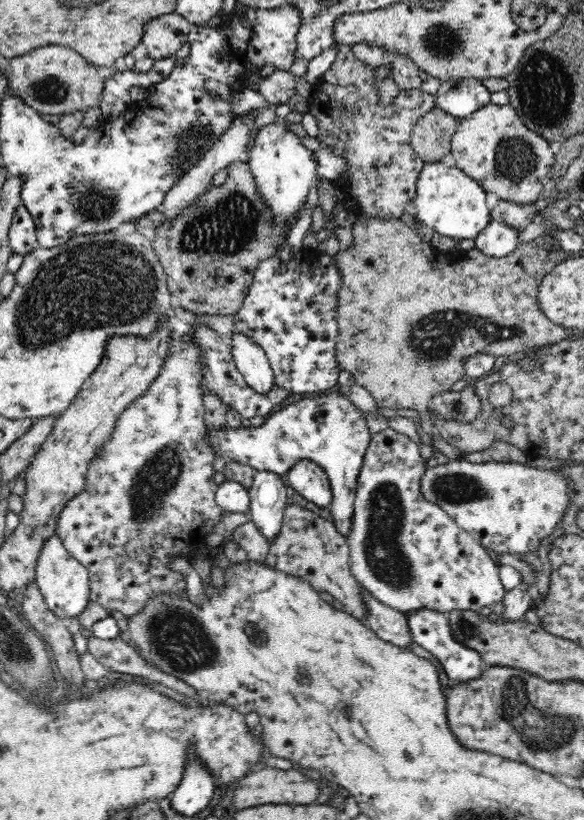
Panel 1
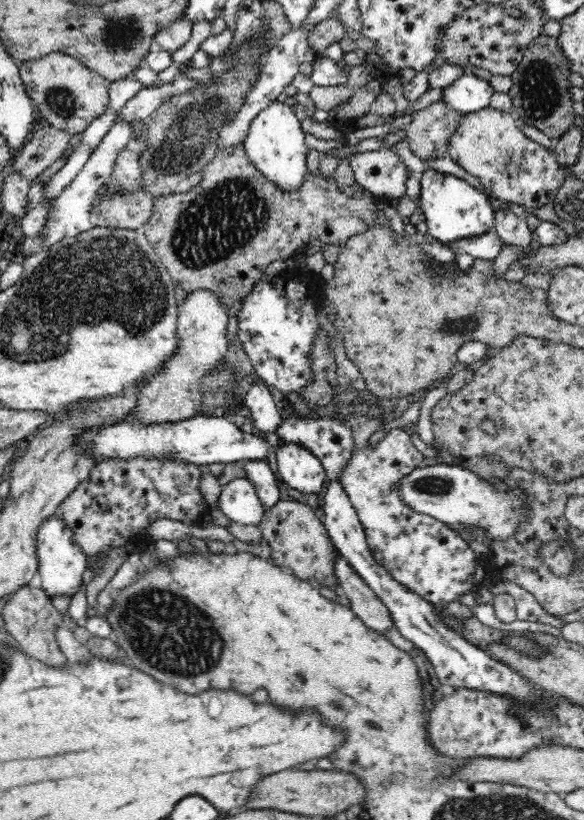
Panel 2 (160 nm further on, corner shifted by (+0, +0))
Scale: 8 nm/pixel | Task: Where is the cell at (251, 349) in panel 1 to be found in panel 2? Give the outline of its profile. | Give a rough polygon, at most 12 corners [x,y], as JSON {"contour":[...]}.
{"contour":[[262,380],[248,388],[243,405],[254,430],[271,437],[282,416]]}

